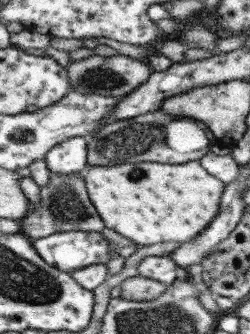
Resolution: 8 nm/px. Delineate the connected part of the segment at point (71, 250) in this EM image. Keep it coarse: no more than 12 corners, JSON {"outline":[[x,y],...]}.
{"outline":[[56,232],[31,243],[68,274],[105,265],[100,232]]}

